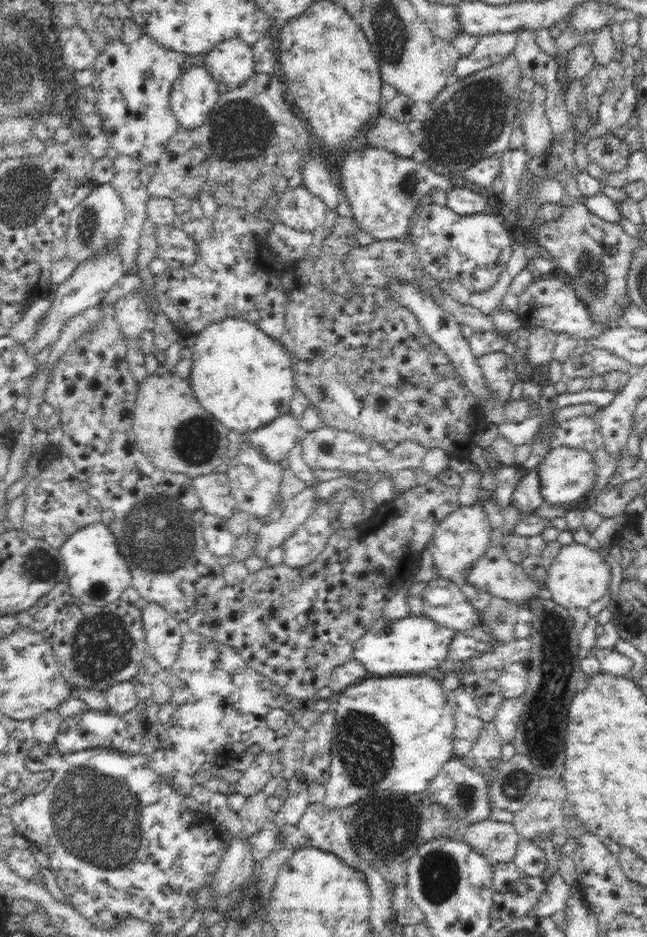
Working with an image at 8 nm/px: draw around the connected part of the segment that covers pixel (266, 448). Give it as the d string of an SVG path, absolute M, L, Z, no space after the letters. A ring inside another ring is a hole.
M283 414L266 426L248 432L245 437L264 457L275 462L288 462L288 453L298 441L300 430L298 418L292 414Z

